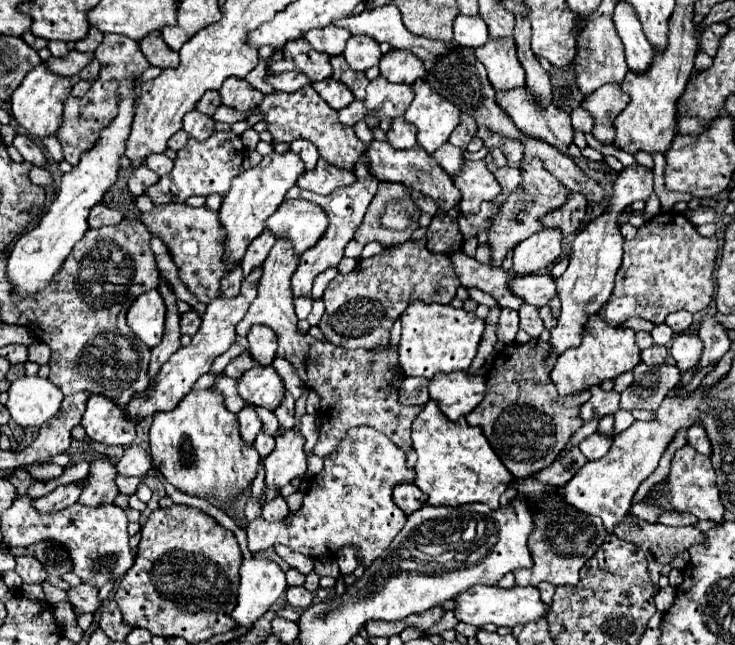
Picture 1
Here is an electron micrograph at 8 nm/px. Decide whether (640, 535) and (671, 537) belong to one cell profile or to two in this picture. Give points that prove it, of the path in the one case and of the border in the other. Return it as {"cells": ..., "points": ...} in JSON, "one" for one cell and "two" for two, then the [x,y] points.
{"cells":"one","points":[[655,536]]}

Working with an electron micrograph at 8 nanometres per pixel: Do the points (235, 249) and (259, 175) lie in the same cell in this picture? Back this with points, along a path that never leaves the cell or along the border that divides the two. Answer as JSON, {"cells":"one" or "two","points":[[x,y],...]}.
{"cells":"one","points":[[251,183]]}

